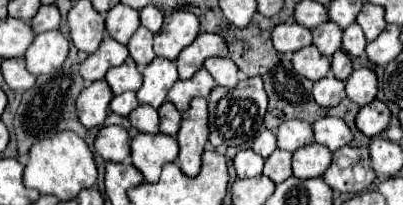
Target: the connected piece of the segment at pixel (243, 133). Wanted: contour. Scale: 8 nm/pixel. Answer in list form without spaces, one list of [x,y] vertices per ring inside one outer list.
[[[251,77],[249,85],[231,87],[215,87],[209,95],[209,143],[213,147],[229,147],[229,145],[245,145],[249,143],[263,125],[263,115],[267,111],[267,93],[263,89],[263,81],[259,77]]]

